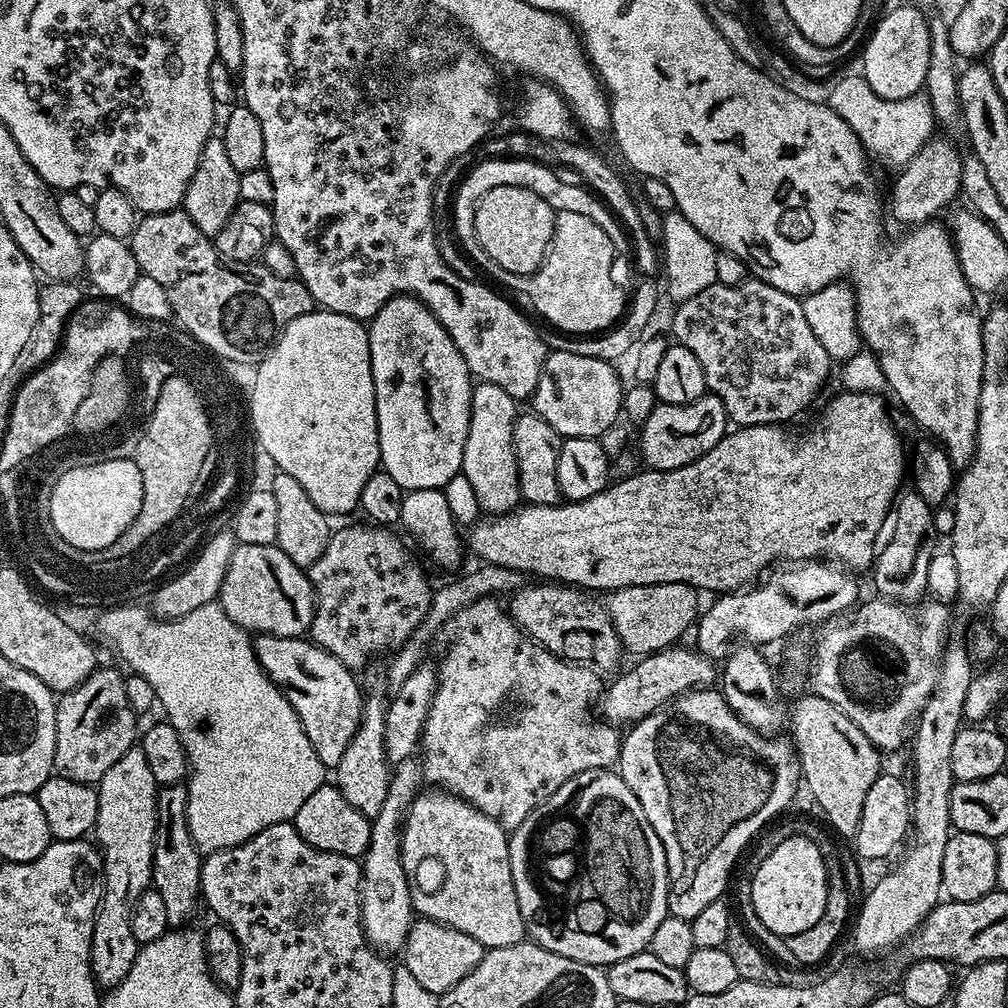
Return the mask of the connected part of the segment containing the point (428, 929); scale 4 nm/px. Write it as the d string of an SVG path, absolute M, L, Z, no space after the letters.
M416 918L413 919L402 949L402 966L414 974L414 979L424 989L430 990L439 998L458 986L458 982L462 982L462 978L466 978L466 974L470 974L470 970L482 962L485 951L478 938L470 938L470 934L462 934L462 930L454 930L436 920Z

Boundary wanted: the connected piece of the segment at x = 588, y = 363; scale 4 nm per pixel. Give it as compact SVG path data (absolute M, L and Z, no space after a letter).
M549 351L544 359L542 374L531 407L561 438L591 436L600 438L622 416L625 385L620 385L620 376L611 363L566 351Z

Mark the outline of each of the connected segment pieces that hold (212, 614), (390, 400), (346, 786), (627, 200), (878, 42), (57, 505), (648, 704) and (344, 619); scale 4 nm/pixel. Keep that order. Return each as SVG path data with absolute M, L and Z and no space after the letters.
M218 602L198 606L198 610L190 610L190 614L182 614L182 618L177 620L161 620L153 616L147 607L120 607L112 606L101 611L99 613L101 614L100 621L97 622L96 628L116 647L117 654L132 667L129 669L135 675L146 678L146 682L150 682L150 686L154 686L154 694L159 707L161 709L164 707L165 713L163 712L163 715L168 723L174 726L174 730L178 730L178 738L188 752L188 767L190 769L190 775L186 781L188 825L190 826L190 834L201 853L207 854L223 848L233 848L250 838L254 838L270 826L295 821L298 806L302 806L302 802L306 802L306 798L310 798L310 794L314 794L314 790L318 790L326 782L326 776L324 776L326 769L324 763L318 758L318 754L314 754L314 746L310 746L310 738L306 738L306 734L302 730L302 722L298 718L294 706L290 706L290 702L284 697L284 690L278 687L273 680L268 679L267 674L262 670L249 633L234 622L230 622L230 618L226 618L226 610L222 610L222 606Z
M401 294L395 296L393 300L388 300L382 310L367 325L368 341L370 342L370 362L372 363L372 373L374 374L374 394L376 395L376 413L378 414L378 446L380 447L380 463L383 471L398 482L398 486L407 491L430 490L431 488L443 489L455 476L459 477L462 472L462 454L466 446L466 434L470 426L470 414L472 413L472 389L474 387L474 377L466 366L466 358L458 354L458 346L454 346L454 338L438 322L425 304L418 296Z
M369 695L364 702L364 713L360 719L358 730L354 738L350 740L350 746L346 746L346 754L342 754L342 762L334 770L334 783L337 790L358 810L369 818L382 810L382 802L386 802L386 790L390 786L392 773L386 758L386 718L384 710L386 700L383 695Z
M564 142L559 145L561 162L566 167L573 168L577 172L575 175L607 204L613 216L620 221L620 225L624 227L624 231L628 234L630 248L634 256L636 252L636 268L641 272L639 275L644 278L655 277L661 271L662 260L658 255L657 245L656 248L652 245L655 244L653 236L648 233L646 226L642 222L640 204L637 201L632 201L632 196L628 193L628 188L624 185L623 178L598 153L590 148L582 148L576 143Z
M904 2L901 8L896 8L893 12L885 11L875 21L862 48L863 78L866 82L870 82L870 88L882 98L887 100L910 98L924 88L930 54L931 36L928 16L919 8Z
M113 458L110 462L84 463L72 468L50 494L48 520L70 546L83 552L102 550L134 522L142 506L142 474L132 458Z
M671 646L637 659L635 661L637 664L629 672L621 671L619 673L621 676L609 688L607 685L602 696L605 712L603 715L606 717L607 723L613 726L621 726L620 724L631 726L636 721L649 716L651 712L658 711L666 704L671 704L677 696L717 683L717 665L715 668L708 661L709 657L705 653L699 650L691 652L688 648L680 647Z
M363 523L337 527L328 539L326 550L322 550L322 558L306 569L312 592L316 595L310 639L353 670L361 670L383 652L391 653L401 648L426 617L434 591L433 585L428 585L428 576L420 569L419 562L408 553L407 546L392 533L395 531L391 527Z

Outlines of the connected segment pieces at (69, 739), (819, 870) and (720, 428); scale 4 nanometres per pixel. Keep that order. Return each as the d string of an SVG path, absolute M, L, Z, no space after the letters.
M97 667L77 688L57 699L52 763L55 775L83 784L99 784L102 774L137 743L136 720L138 714L126 698L122 672L116 668Z
M795 835L780 842L750 879L754 911L776 935L799 934L818 922L826 910L828 875L822 854L810 838Z
M705 394L689 404L661 404L639 425L640 452L654 472L678 470L706 454L729 431L730 421L717 396Z

